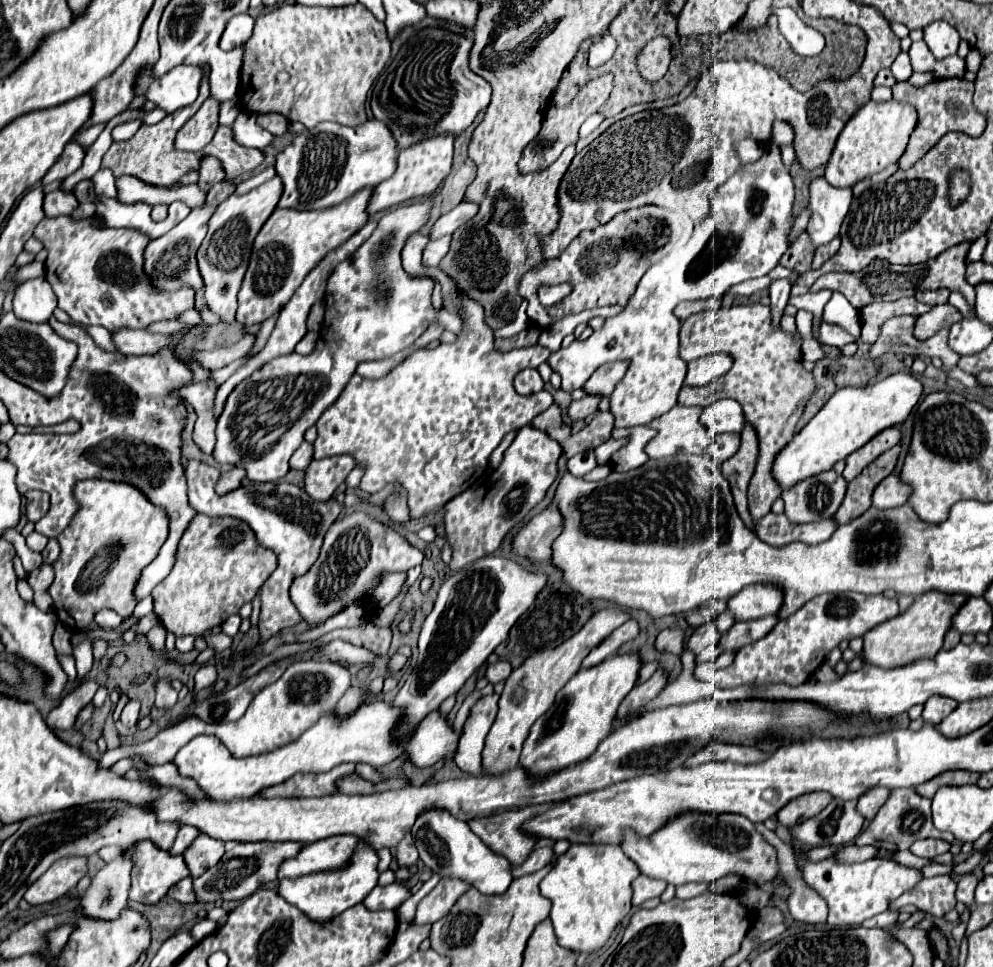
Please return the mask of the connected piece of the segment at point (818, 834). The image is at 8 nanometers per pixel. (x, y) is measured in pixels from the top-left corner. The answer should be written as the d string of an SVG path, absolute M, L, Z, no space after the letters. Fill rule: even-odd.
M832 800L820 814L798 824L792 836L802 844L814 846L838 846L854 840L864 826L864 816L856 810L856 800Z

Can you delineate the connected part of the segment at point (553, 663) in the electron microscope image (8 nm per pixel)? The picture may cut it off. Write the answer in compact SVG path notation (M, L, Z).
M602 608L590 616L590 620L566 642L556 648L548 648L530 656L520 668L516 668L504 684L498 702L498 716L486 736L486 746L482 752L482 766L490 774L500 774L504 770L512 770L518 766L522 744L532 728L532 724L552 706L556 692L580 670L582 660L588 652L598 646L608 634L612 634L618 626L622 626L630 618L628 612L618 608Z

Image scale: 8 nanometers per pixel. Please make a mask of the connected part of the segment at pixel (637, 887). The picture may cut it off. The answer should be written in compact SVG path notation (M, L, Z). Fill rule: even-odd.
M638 876L634 882L632 882L632 888L634 888L634 898L632 898L632 904L638 908L642 902L650 900L650 898L658 898L664 888L666 888L666 882L660 882L656 878L648 878L648 876Z

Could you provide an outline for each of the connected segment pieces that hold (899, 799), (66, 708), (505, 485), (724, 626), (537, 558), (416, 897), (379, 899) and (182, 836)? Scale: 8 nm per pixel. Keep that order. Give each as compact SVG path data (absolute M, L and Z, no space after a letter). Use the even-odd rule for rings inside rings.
M900 788L892 790L888 802L878 810L870 826L856 838L856 846L870 844L874 848L884 848L888 852L898 852L898 850L908 850L912 842L920 838L942 838L946 842L954 842L954 836L950 832L940 832L934 828L930 816L930 800L918 796L912 788Z
M83 679L64 698L60 698L56 708L50 710L50 714L46 718L46 724L52 730L70 730L70 728L74 728L78 712L92 700L96 690L98 690L98 683L95 680Z
M524 426L520 428L518 436L514 438L512 446L504 452L504 458L500 462L500 466L484 480L484 484L480 484L476 490L466 490L462 494L458 494L456 498L452 498L446 504L446 514L444 514L444 526L452 544L452 562L450 562L450 570L460 570L466 564L484 558L492 552L496 552L500 548L500 542L516 528L522 524L524 516L546 496L548 488L552 486L552 482L558 476L558 458L562 454L562 448L558 442L554 442L548 434L544 434L542 430L534 430L532 426Z
M724 610L718 618L716 618L716 626L718 626L718 630L724 634L724 632L728 632L730 628L732 628L732 624L734 624L736 620L732 618L732 612L730 610Z
M546 506L536 514L516 536L514 552L534 562L542 562L552 556L552 542L564 530L562 514L556 506Z
M432 873L430 880L425 882L423 886L412 896L410 896L397 910L396 915L398 921L409 922L416 913L416 908L420 900L426 896L440 881L440 877L436 873Z
M388 884L388 886L376 886L364 900L364 906L368 910L396 910L406 898L410 896L410 890L404 884Z
M182 826L182 830L178 830L178 834L176 834L174 844L168 848L168 852L170 852L170 854L182 854L182 852L192 844L192 840L194 840L198 834L200 834L200 832L194 830L192 826Z

